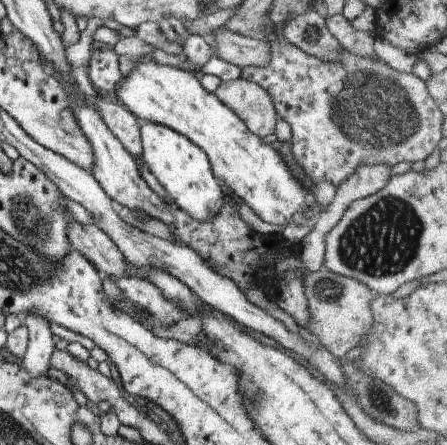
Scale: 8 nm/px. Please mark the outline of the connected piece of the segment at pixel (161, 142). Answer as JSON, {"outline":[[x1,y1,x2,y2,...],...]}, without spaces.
{"outline":[[136,118,139,123,141,158,147,170,163,186,167,198,193,220,213,218,222,204,221,186,216,182,205,152,182,134,155,122]]}

